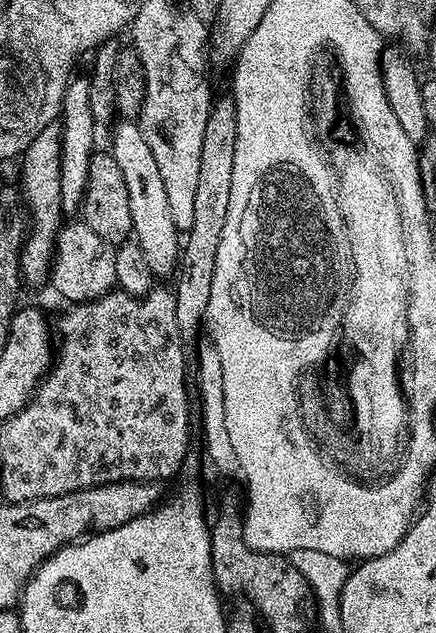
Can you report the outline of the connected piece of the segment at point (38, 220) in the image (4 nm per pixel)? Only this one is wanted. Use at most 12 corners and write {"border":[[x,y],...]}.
{"border":[[61,125],[46,126],[20,158],[29,213],[21,279],[51,275],[64,224]]}

